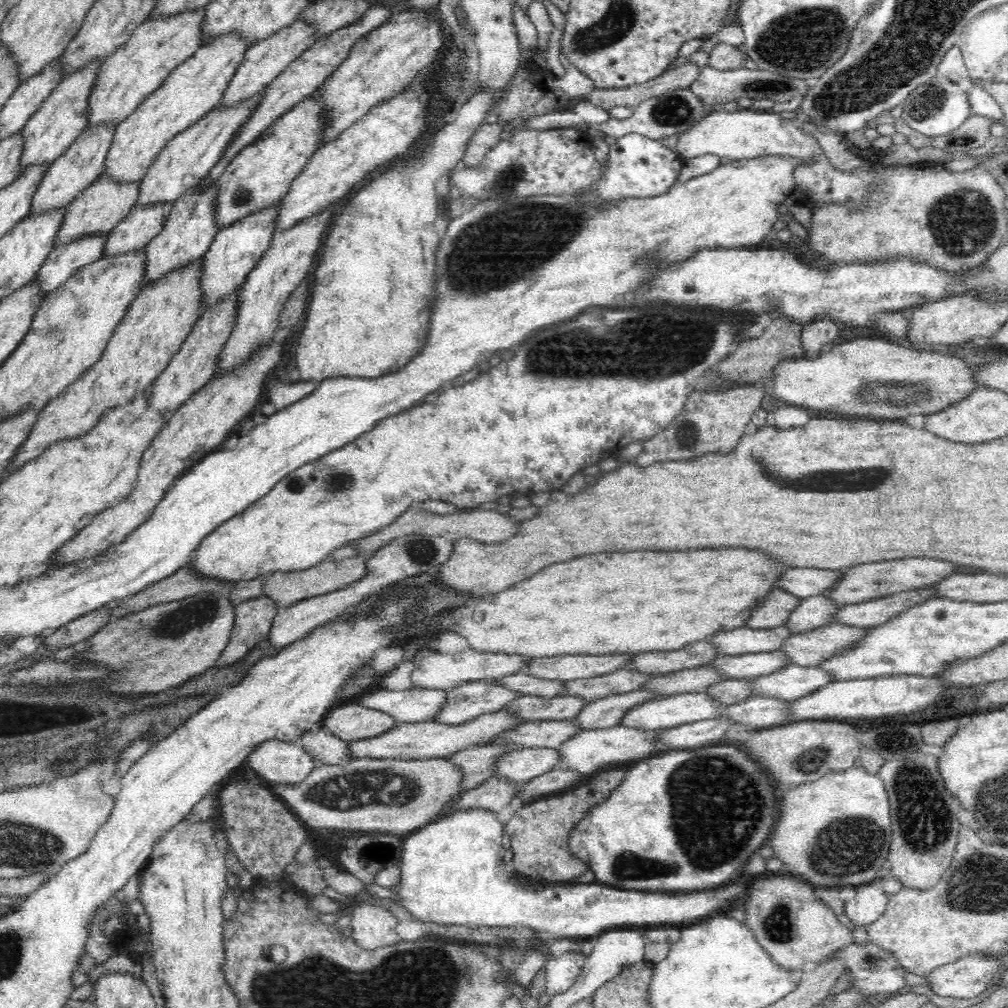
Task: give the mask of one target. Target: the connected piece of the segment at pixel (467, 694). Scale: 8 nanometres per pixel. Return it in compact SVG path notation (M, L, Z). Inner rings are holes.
M492 679L467 682L447 692L446 702L442 705L438 714L433 716L433 721L449 724L450 726L462 724L481 714L500 711L505 704L517 699L519 696L520 694L517 692Z

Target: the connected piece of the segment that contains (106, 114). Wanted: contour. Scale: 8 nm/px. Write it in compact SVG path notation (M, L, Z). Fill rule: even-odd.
M206 6L202 8L196 9L183 9L182 12L174 13L172 15L159 15L158 17L150 18L146 20L144 23L138 25L138 28L135 28L132 36L124 43L122 46L118 47L118 50L114 52L108 59L102 63L100 69L98 71L96 82L93 84L91 88L90 94L88 95L88 104L87 104L87 128L90 128L91 125L98 125L103 123L114 123L120 124L127 116L130 116L131 112L134 112L135 108L138 108L139 104L142 104L143 100L146 100L147 96L150 96L151 92L154 92L157 88L162 86L166 77L176 69L180 64L189 60L204 44L204 22L206 22Z

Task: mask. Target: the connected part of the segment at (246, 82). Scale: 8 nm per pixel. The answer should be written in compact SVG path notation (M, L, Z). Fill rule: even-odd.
M296 20L278 32L252 44L246 52L245 61L237 68L228 90L222 95L218 105L229 105L234 101L246 100L247 97L254 96L255 93L265 89L277 76L286 70L289 63L293 63L316 42L316 31L311 24L306 24L301 20Z

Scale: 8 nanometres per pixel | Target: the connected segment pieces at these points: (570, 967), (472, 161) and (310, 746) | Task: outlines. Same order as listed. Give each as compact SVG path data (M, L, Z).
M579 949L577 952L566 952L558 958L548 956L543 970L546 980L546 994L551 998L554 995L566 992L580 976L582 966L580 966L580 958L583 952Z
M498 123L482 124L478 127L470 137L460 163L466 167L479 165L483 161L486 151L501 141L500 134L502 134L503 128L502 123L501 125Z
M324 728L319 729L318 732L310 731L292 742L309 752L313 758L320 760L322 764L338 765L342 759L344 762L350 760L347 741L334 736Z

